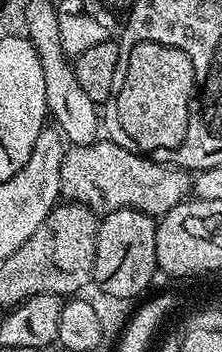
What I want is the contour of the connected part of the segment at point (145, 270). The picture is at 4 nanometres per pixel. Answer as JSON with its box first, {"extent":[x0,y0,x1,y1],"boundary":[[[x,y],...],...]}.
{"extent":[92,208,159,300],"boundary":[[[120,208],[104,213],[97,225],[92,283],[98,284],[107,295],[114,296],[117,300],[144,297],[149,292],[147,290],[153,275],[158,275],[159,272],[155,258],[156,233],[157,220],[145,212],[134,208]]]}

